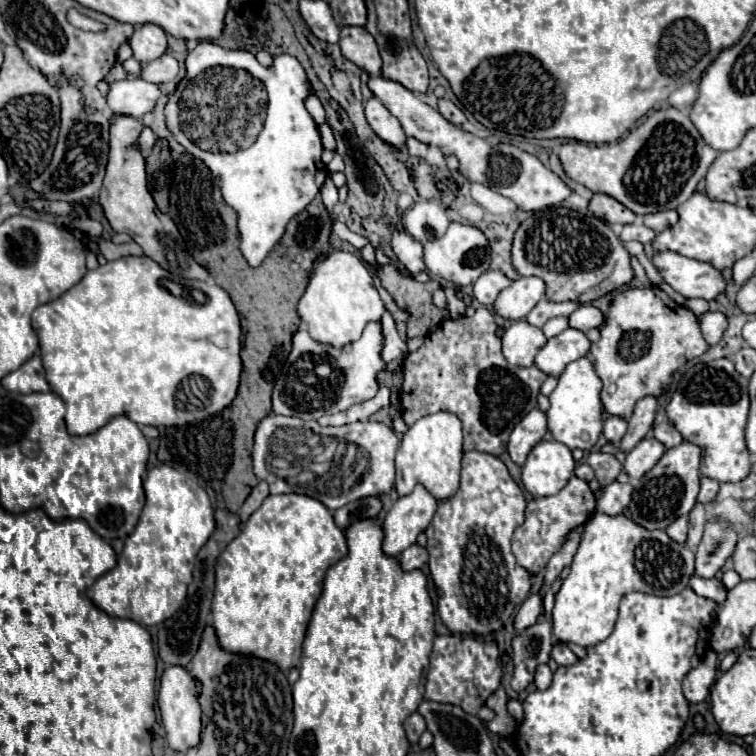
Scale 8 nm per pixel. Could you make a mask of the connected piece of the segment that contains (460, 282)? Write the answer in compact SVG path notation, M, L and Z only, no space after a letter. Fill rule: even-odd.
M451 223L441 239L433 239L423 245L423 261L427 271L435 277L451 281L457 287L471 285L481 273L489 271L489 259L491 259L489 239L477 227L463 223Z

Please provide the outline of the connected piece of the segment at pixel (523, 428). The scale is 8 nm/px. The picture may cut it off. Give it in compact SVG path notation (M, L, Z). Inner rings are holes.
M533 409L531 413L527 413L513 429L509 445L507 445L507 453L509 457L517 463L523 465L529 451L543 439L543 435L547 433L547 419L545 413L539 409Z

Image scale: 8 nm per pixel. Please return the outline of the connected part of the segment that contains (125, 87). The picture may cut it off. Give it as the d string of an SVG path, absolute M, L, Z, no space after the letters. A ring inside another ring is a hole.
M123 79L113 81L109 85L107 93L107 107L113 115L131 115L135 119L149 113L157 99L161 97L161 91L155 83L147 83L143 79Z

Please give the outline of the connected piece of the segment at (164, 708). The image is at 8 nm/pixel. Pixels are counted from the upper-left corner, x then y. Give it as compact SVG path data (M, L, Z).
M165 667L159 683L157 703L161 709L161 721L167 733L165 739L171 749L187 751L189 747L195 747L199 743L199 733L201 733L201 707L197 701L199 691L201 691L201 683L199 679L191 677L187 667Z

